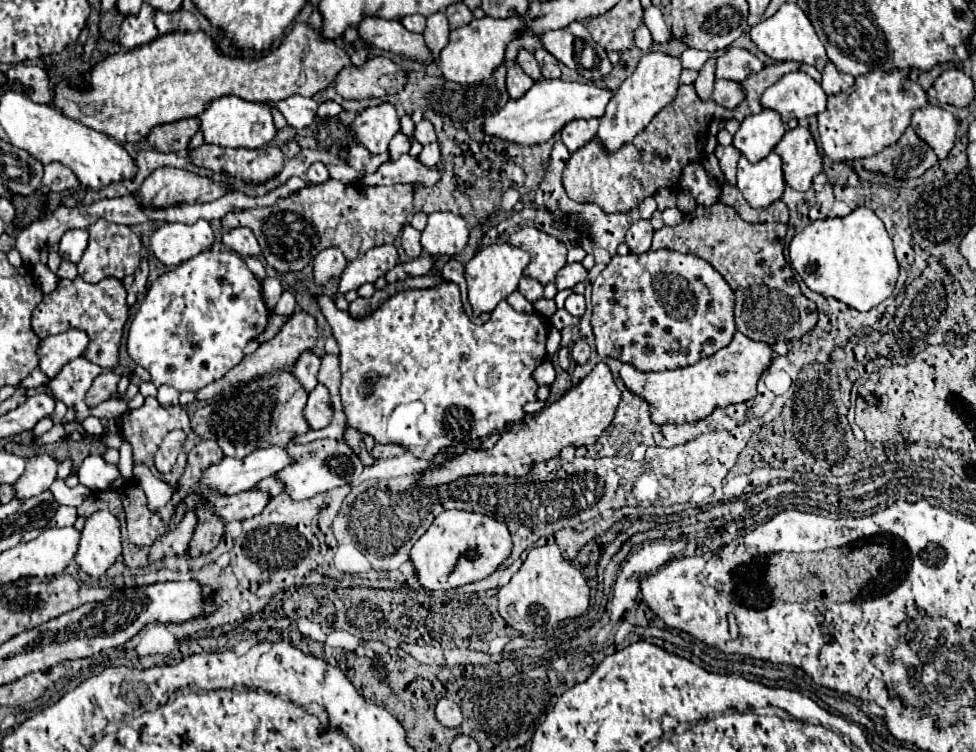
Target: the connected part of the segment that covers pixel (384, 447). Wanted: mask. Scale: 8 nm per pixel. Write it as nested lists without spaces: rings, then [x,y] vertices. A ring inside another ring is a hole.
[[[375,444],[371,456],[373,458],[393,458],[393,456],[401,456],[405,454],[407,450],[399,444]]]

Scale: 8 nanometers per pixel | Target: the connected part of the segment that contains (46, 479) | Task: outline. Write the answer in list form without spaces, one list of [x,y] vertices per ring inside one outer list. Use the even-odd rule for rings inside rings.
[[[45,452],[29,458],[27,472],[13,484],[15,496],[21,500],[27,500],[31,496],[45,492],[51,486],[51,482],[55,480],[57,468],[59,468],[59,462]]]

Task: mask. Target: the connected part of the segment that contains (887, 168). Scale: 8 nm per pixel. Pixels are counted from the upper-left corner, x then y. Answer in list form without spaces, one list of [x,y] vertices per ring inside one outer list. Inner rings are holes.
[[[911,126],[905,130],[905,134],[897,144],[883,148],[881,152],[869,158],[863,158],[865,170],[891,174],[901,180],[921,176],[935,162],[937,162],[935,150],[925,140],[921,140]]]

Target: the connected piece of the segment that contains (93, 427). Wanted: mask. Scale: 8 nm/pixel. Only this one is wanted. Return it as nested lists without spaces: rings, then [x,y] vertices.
[[[87,416],[81,424],[83,424],[85,432],[89,432],[89,434],[95,434],[95,436],[103,434],[103,424],[101,424],[101,420],[95,418],[95,416]]]

